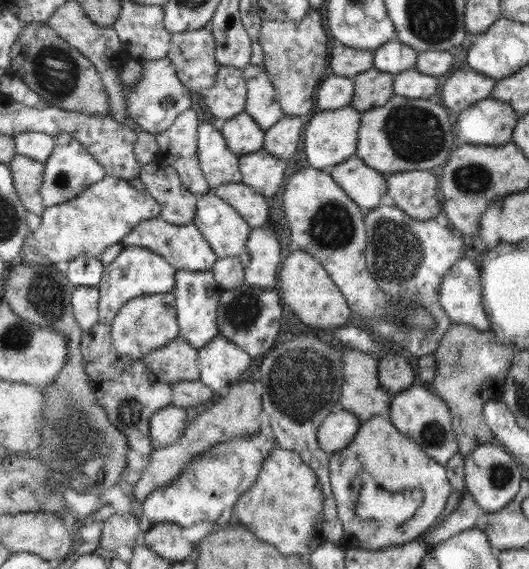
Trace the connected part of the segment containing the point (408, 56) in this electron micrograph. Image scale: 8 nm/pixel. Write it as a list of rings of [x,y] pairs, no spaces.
[[[398,40],[386,42],[373,51],[373,66],[388,74],[397,75],[415,68],[417,51]]]

